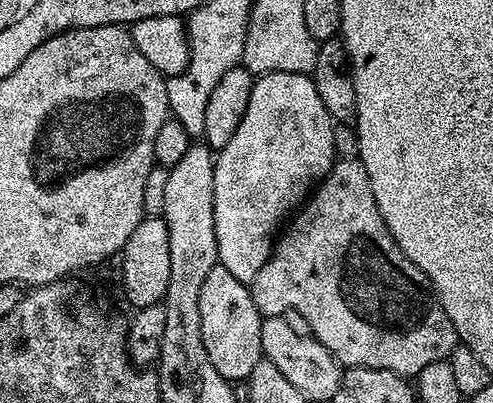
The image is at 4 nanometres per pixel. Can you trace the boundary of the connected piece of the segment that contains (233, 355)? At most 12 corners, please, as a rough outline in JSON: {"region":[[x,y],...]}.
{"region":[[217,266],[201,285],[201,338],[229,382],[264,359],[248,285]]}

